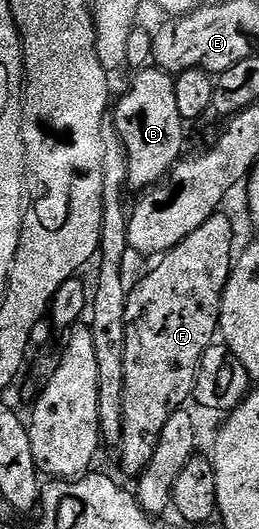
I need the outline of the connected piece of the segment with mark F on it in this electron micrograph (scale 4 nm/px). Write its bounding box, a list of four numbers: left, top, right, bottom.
[120,214,235,474]

